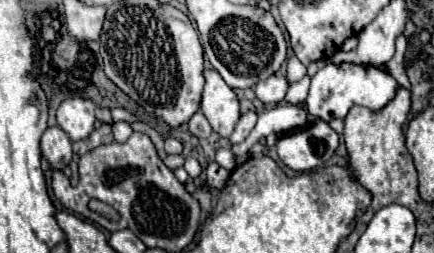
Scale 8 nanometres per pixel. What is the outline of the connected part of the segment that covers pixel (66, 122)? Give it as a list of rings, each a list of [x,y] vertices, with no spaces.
[[[70,98],[56,110],[58,126],[74,140],[86,140],[94,130],[94,104],[84,98]]]

